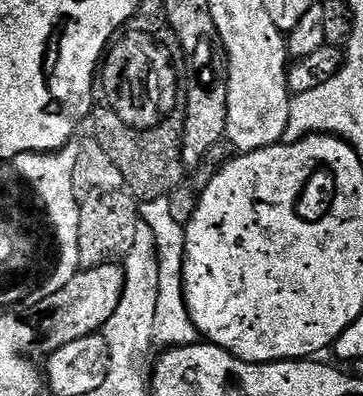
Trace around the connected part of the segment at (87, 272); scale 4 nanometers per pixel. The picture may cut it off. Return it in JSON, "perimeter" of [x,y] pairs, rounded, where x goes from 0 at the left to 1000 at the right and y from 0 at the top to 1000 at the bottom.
{"perimeter":[[[292,659],[229,679],[193,717],[118,763],[110,773],[116,806],[105,813],[105,843],[127,861],[129,886],[146,889],[163,874],[198,869],[198,859],[273,841],[320,788],[344,717],[344,679],[322,659]]]}

